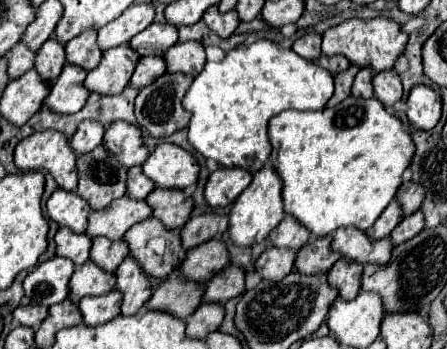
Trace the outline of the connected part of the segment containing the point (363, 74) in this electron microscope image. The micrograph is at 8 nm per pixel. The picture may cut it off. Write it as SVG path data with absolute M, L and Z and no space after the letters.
M361 68L355 82L353 82L353 88L351 88L351 94L355 98L371 98L373 96L373 70L371 68Z

